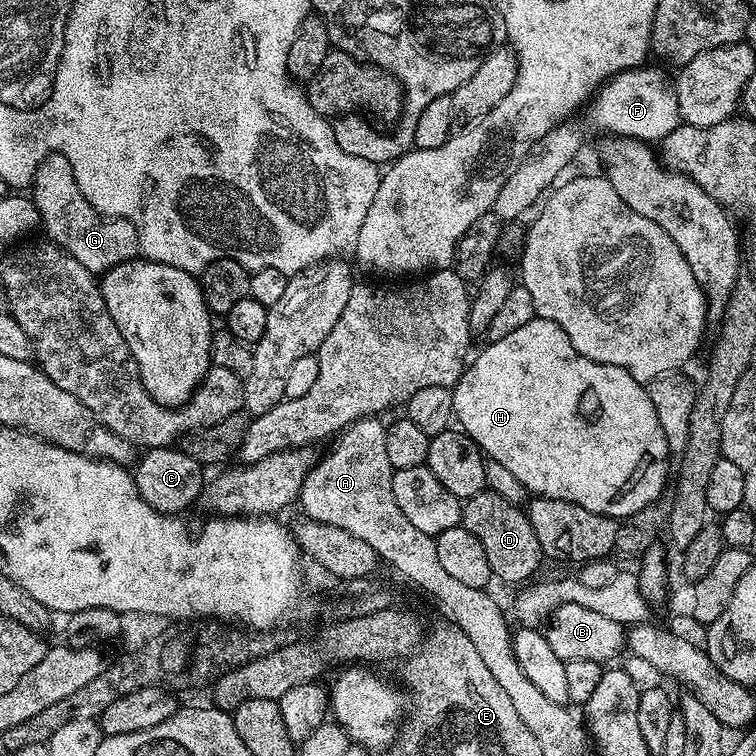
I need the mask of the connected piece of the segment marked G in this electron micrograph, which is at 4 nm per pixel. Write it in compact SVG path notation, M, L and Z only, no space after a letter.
M51 151L37 166L30 185L30 195L40 215L40 228L47 239L63 252L69 252L82 262L86 270L103 274L127 260L140 256L140 243L134 226L125 220L104 216L78 190L74 182L74 170L61 152Z

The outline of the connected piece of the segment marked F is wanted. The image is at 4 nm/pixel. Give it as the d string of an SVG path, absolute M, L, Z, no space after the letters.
M641 66L619 72L602 84L590 109L595 122L611 135L634 137L645 142L662 142L681 124L681 110L673 77L658 68Z

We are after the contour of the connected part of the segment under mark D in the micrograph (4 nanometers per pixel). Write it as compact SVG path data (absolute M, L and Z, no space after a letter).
M487 490L479 492L463 501L462 526L470 530L478 542L482 542L482 550L486 550L486 559L497 581L520 586L535 577L532 575L540 568L542 553L538 537L534 534L534 526L530 526L527 511L521 505L506 502L506 498Z

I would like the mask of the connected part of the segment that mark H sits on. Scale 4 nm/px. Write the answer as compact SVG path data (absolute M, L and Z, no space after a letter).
M539 318L526 322L514 334L506 334L506 338L493 340L467 365L460 381L452 388L454 398L454 420L464 433L468 435L484 451L488 460L506 466L517 476L518 482L536 496L545 496L555 500L574 502L586 510L594 510L594 514L611 516L613 518L627 518L641 512L644 508L651 508L656 499L664 492L664 483L669 483L668 460L670 453L666 434L662 432L662 422L658 422L658 410L654 410L654 402L650 402L650 394L645 385L638 383L626 370L609 364L599 364L574 350L574 342L566 338L566 330L549 320Z

